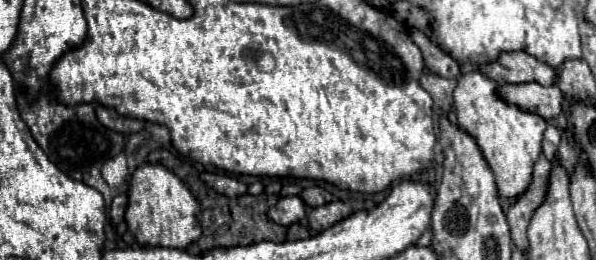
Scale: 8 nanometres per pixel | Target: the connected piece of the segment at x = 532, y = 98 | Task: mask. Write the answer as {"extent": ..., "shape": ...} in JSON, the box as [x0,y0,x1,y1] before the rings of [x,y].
{"extent":[498,83,562,119],"shape":[[[518,83],[498,87],[498,97],[508,105],[518,105],[518,109],[528,113],[538,113],[544,119],[556,117],[562,111],[562,91],[556,85],[542,87],[538,83]]]}

